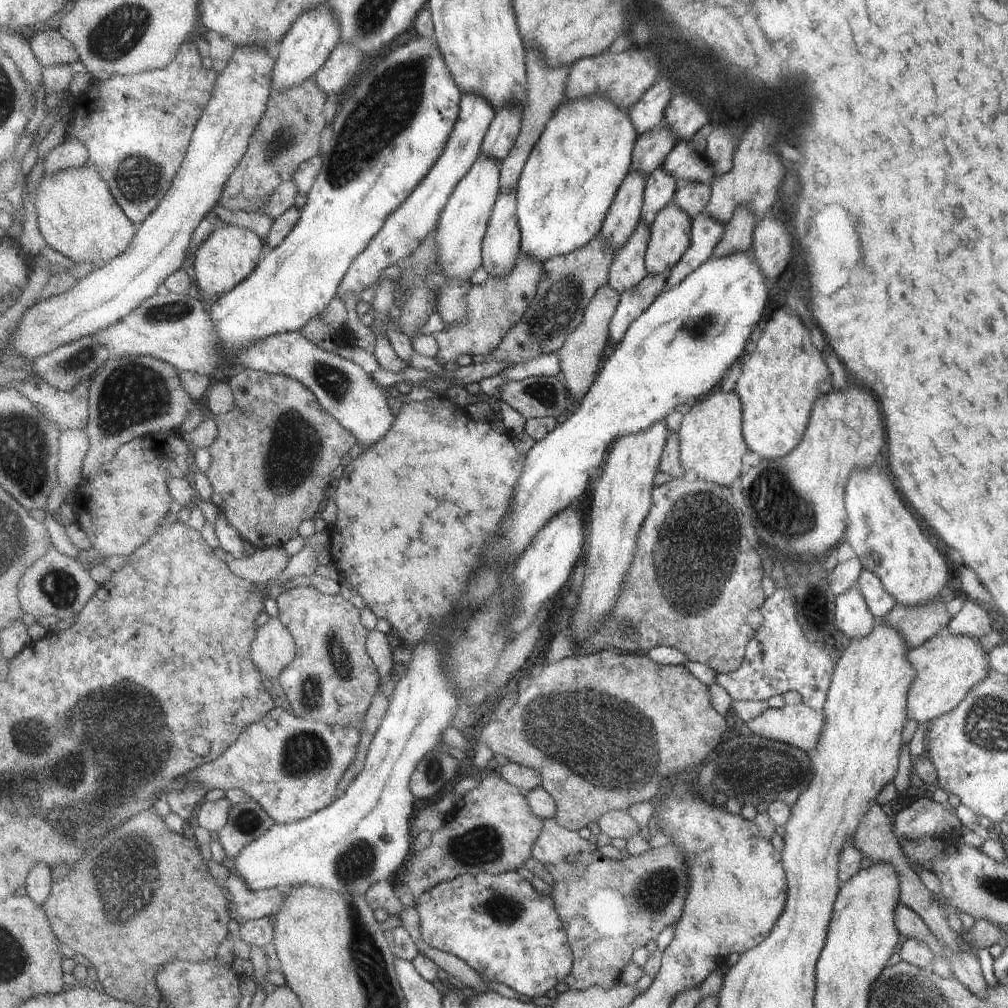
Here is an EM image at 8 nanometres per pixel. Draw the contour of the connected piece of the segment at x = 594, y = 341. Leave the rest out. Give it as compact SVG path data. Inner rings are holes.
M609 284L601 287L589 303L585 314L583 314L581 326L573 332L571 337L567 338L565 346L556 352L559 356L559 366L561 366L561 372L565 377L565 388L569 392L569 399L573 403L573 409L584 399L584 396L590 391L595 379L598 377L596 369L601 366L601 362L605 359L603 350L605 350L607 342L611 341L611 321L615 316L619 303L619 292Z

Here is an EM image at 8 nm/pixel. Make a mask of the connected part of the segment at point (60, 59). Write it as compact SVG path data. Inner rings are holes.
M47 30L43 34L37 34L31 46L43 68L71 65L80 60L75 45L57 30Z

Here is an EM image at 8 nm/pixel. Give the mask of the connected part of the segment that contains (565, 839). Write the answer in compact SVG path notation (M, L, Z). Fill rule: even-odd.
M553 818L544 819L544 829L533 847L532 856L550 870L553 878L553 886L548 889L574 954L572 973L564 980L571 991L586 991L594 986L612 989L621 982L624 968L632 962L636 950L647 946L651 940L657 942L665 929L681 920L685 910L691 886L688 857L684 849L675 844L613 860L601 854L595 843L581 838L577 831L561 826Z

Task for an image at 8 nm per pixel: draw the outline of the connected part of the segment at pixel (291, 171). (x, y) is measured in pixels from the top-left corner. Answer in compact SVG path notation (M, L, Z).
M316 75L309 78L301 86L278 91L273 89L270 94L268 109L261 119L260 125L251 138L248 153L245 154L236 172L225 185L224 193L219 204L227 210L244 210L245 212L260 212L268 204L268 198L272 197L276 190L286 182L293 181L296 170L310 158L319 155L321 150L321 132L327 126L327 120L323 119L321 112L327 105L327 93L320 89L316 83Z

